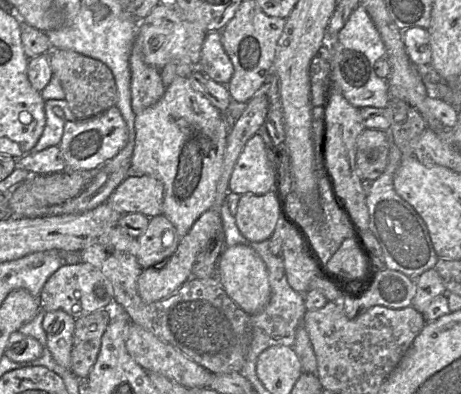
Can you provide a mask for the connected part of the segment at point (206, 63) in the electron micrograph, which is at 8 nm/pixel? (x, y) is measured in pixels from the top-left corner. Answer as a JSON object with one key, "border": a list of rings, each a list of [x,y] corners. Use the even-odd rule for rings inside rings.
{"border":[[[212,31],[206,34],[201,49],[199,66],[197,67],[215,82],[228,84],[234,68],[222,45],[221,31]]]}

